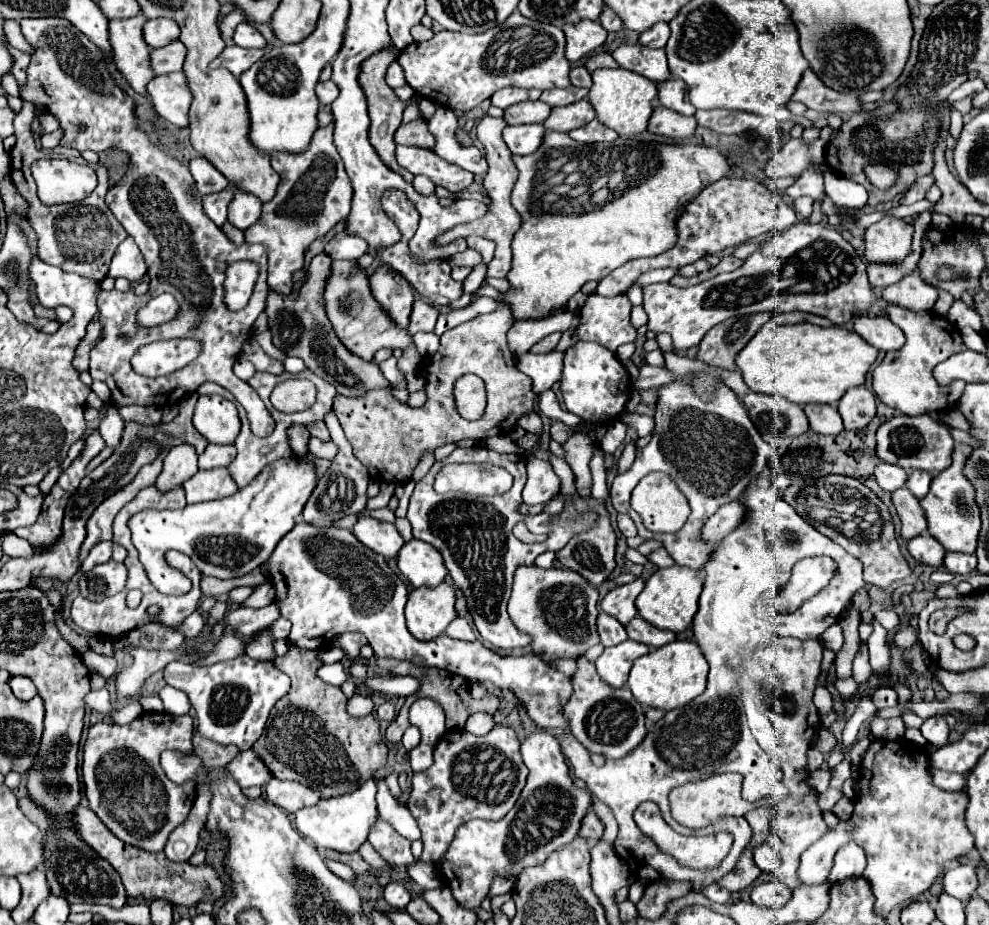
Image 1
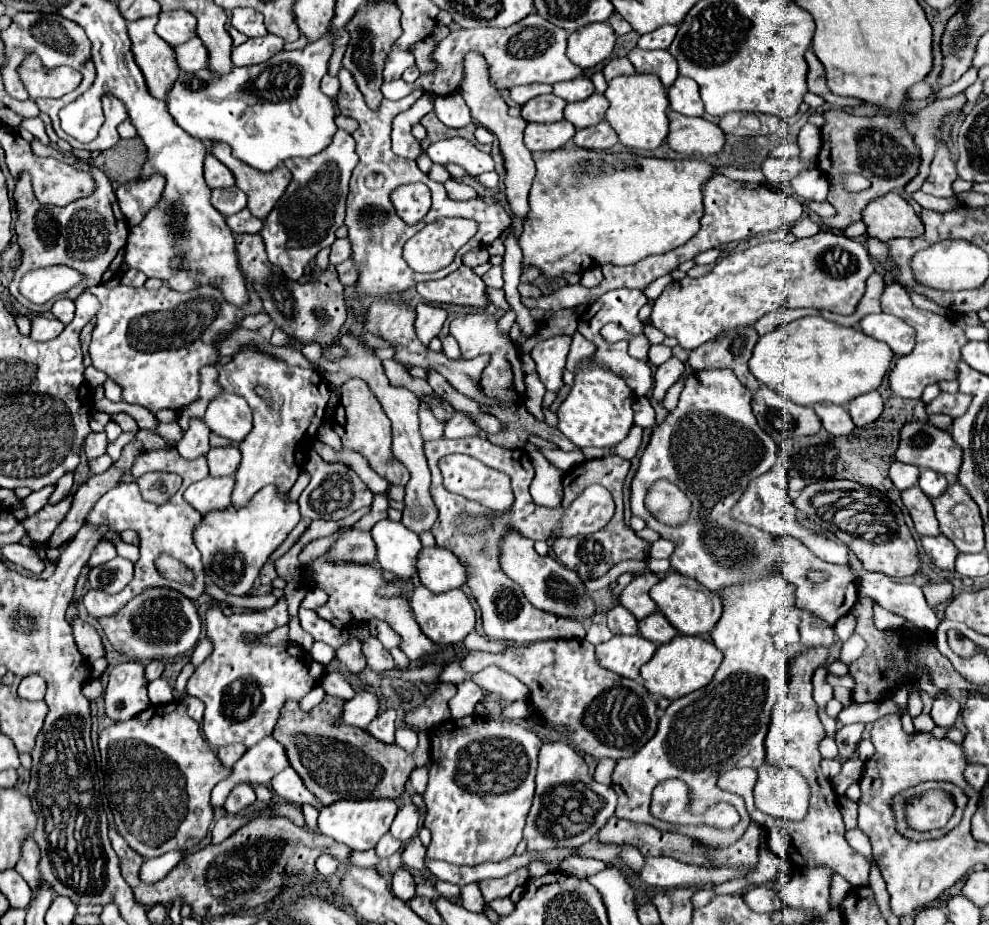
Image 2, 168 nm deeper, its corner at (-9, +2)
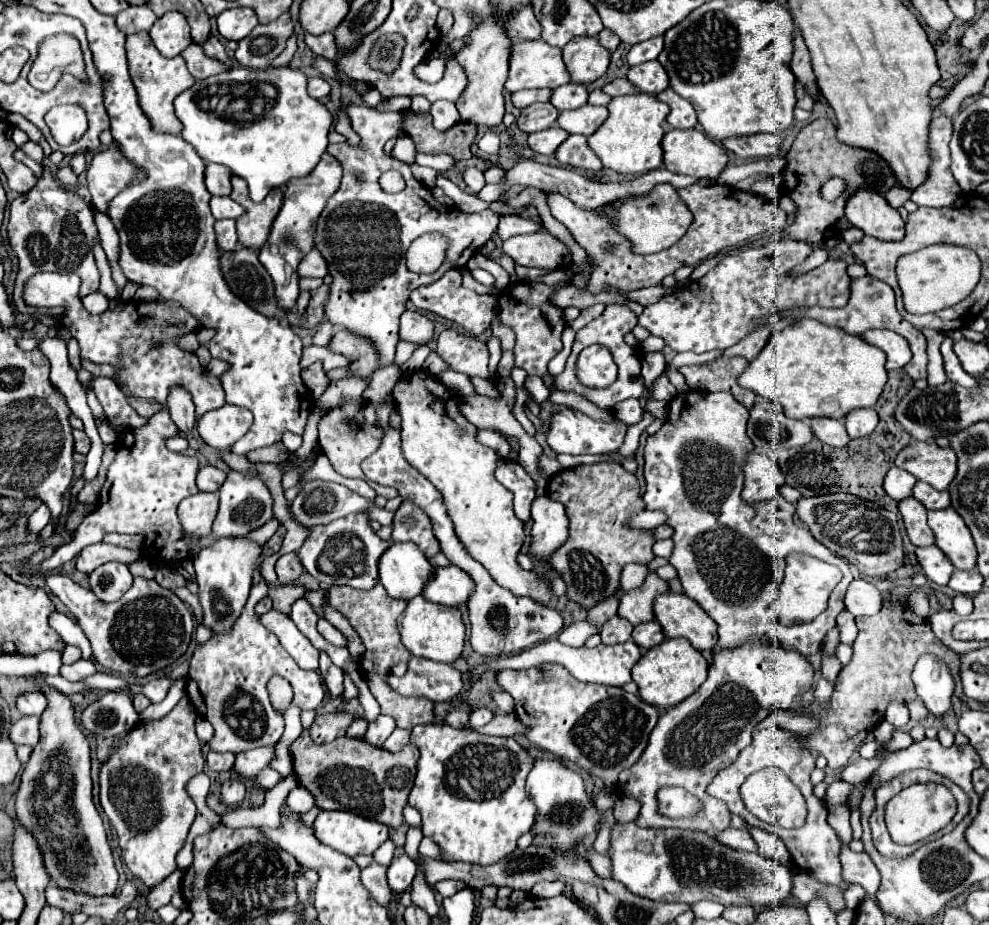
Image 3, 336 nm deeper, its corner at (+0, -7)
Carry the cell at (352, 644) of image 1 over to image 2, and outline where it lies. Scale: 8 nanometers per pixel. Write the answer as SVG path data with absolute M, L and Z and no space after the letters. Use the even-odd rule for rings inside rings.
M351 637L351 641L335 651L335 659L347 667L349 673L359 675L365 669L365 657L361 653L361 641L357 637Z

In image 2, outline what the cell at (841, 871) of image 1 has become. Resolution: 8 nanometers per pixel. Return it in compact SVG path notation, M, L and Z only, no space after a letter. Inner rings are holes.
M833 873L831 875L831 883L829 883L829 901L835 909L841 907L841 901L847 897L847 893L851 891L851 885L847 879L843 879L841 875Z

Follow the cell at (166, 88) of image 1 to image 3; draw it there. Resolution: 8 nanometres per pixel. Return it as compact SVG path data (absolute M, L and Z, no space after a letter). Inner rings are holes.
M240 66L206 80L198 80L190 90L184 90L174 100L176 118L182 122L182 138L204 162L228 166L236 176L244 178L250 188L250 198L254 202L262 202L274 186L284 186L292 178L310 174L328 146L328 130L334 118L324 104L308 96L306 84L306 74L292 66L266 70L248 70Z

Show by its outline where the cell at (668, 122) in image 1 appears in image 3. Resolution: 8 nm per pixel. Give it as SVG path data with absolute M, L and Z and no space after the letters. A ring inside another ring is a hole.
M698 128L668 130L662 138L664 166L676 174L714 180L728 164L726 150Z

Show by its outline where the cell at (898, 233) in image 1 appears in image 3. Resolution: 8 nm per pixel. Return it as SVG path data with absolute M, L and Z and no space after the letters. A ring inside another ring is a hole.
M858 190L846 204L846 218L866 236L876 240L902 240L904 220L878 192Z

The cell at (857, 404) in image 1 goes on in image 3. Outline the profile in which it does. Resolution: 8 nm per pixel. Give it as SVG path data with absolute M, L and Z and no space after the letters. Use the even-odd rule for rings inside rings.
M856 408L856 410L850 410L850 414L846 414L844 424L850 438L862 438L876 428L878 414L874 408Z

